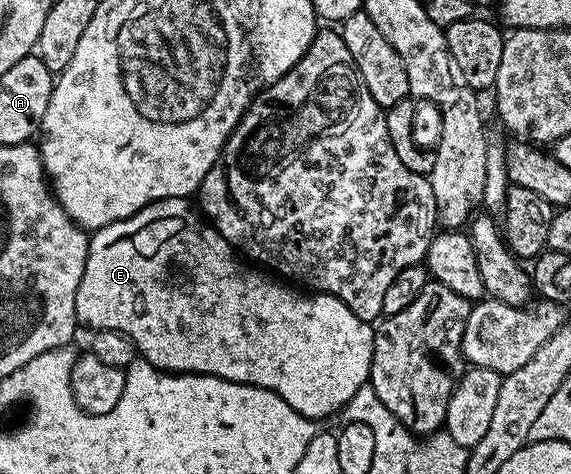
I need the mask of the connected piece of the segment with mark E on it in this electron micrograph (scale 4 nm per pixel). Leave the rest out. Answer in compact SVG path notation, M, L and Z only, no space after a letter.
M181 197L153 201L151 205L144 206L140 212L133 213L122 221L93 230L88 247L88 259L84 263L84 275L76 291L76 315L79 322L83 326L91 325L91 330L94 331L111 329L117 333L123 333L134 344L137 356L152 367L161 369L163 373L203 373L206 377L219 377L241 385L255 385L261 389L270 389L276 395L280 395L280 399L284 399L288 407L300 411L300 415L311 419L323 419L322 417L330 417L333 413L341 414L345 410L348 399L352 399L352 395L356 395L356 391L360 391L360 387L364 387L369 382L375 326L357 317L338 297L319 292L311 295L309 292L299 291L267 275L261 268L254 267L254 270L250 270L251 266L239 256L234 246L229 245L216 232L213 225L203 220L196 212L195 206L193 204L190 206L190 203L189 200Z

